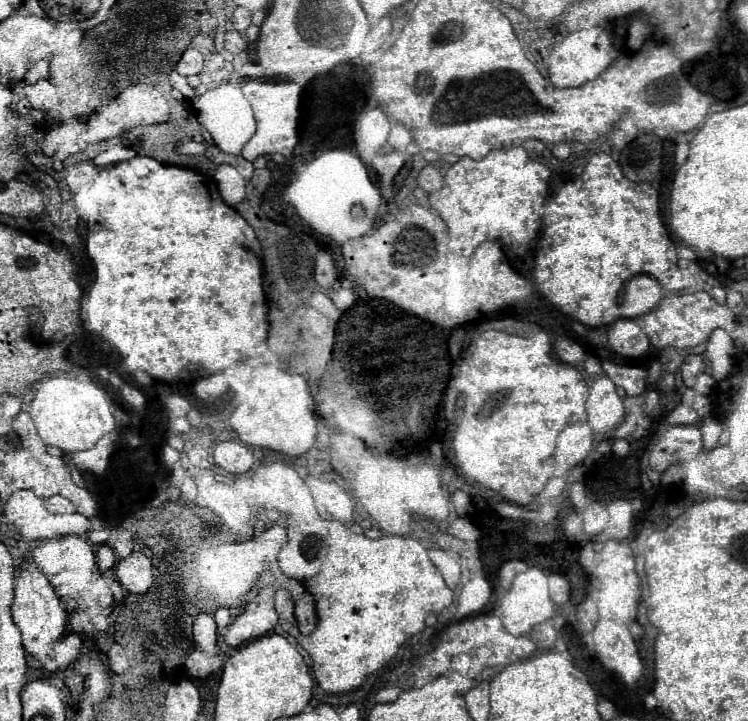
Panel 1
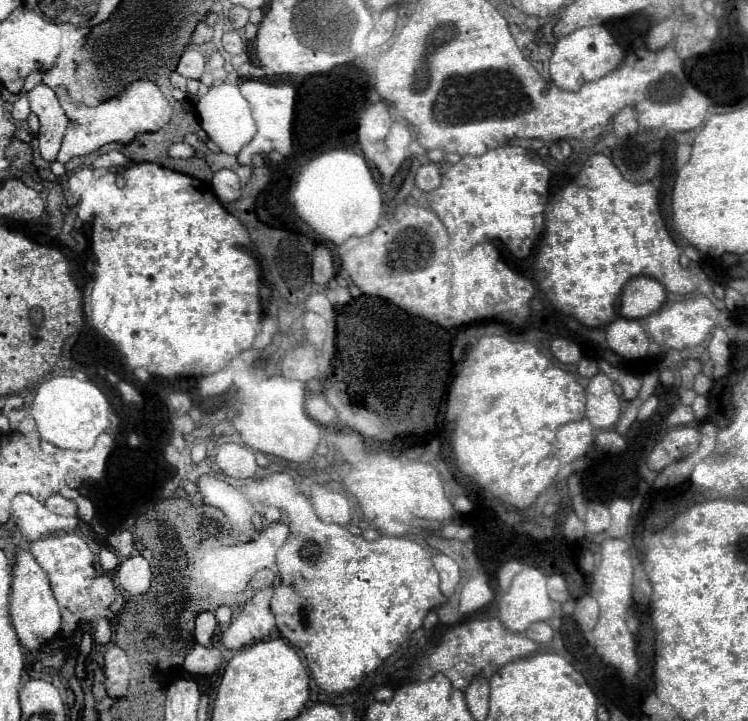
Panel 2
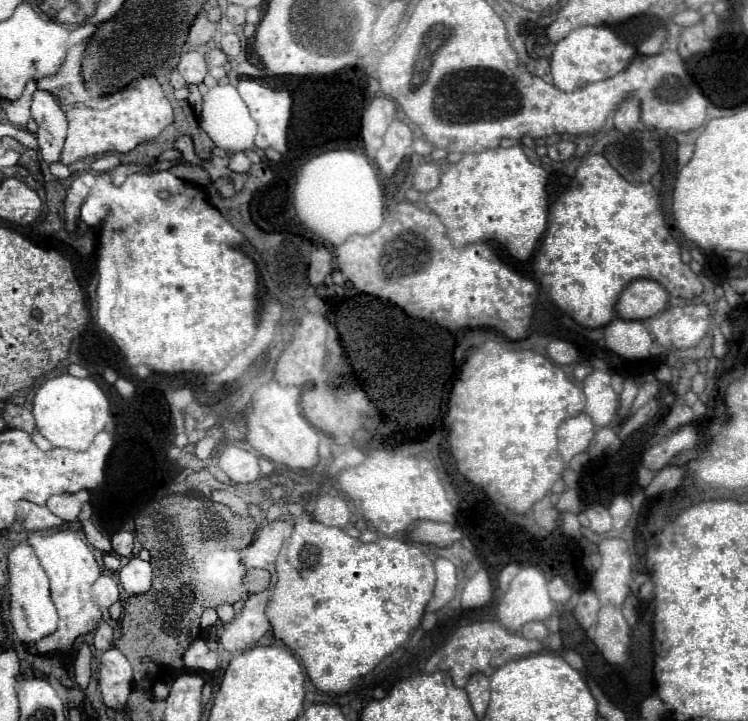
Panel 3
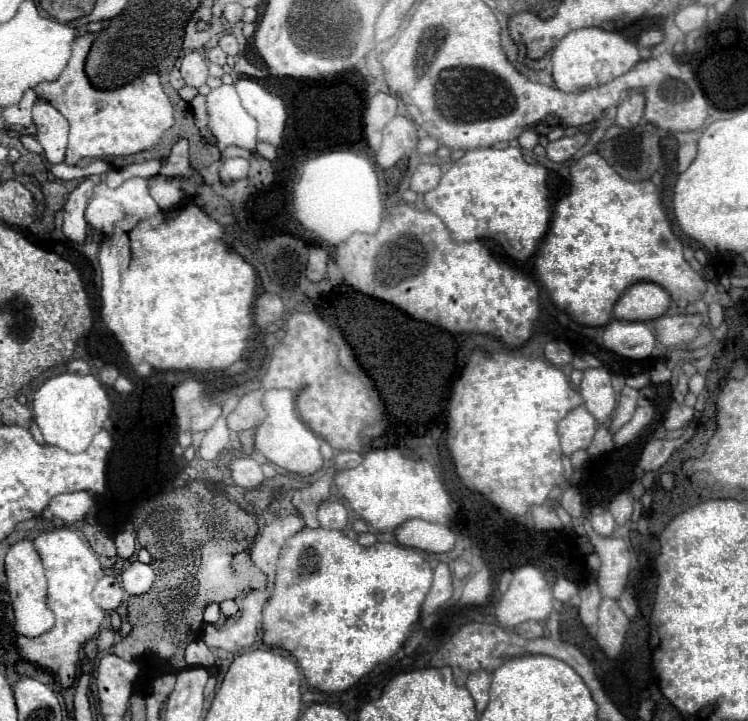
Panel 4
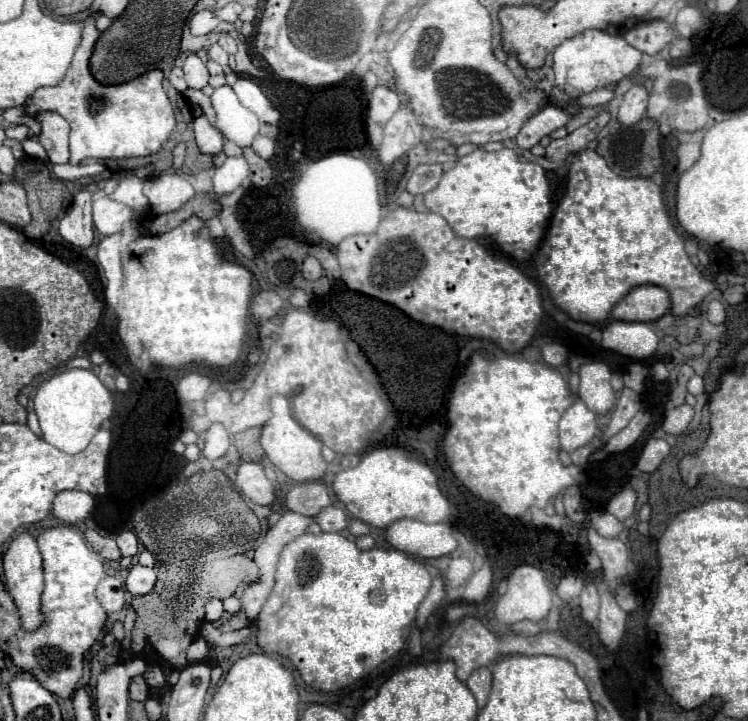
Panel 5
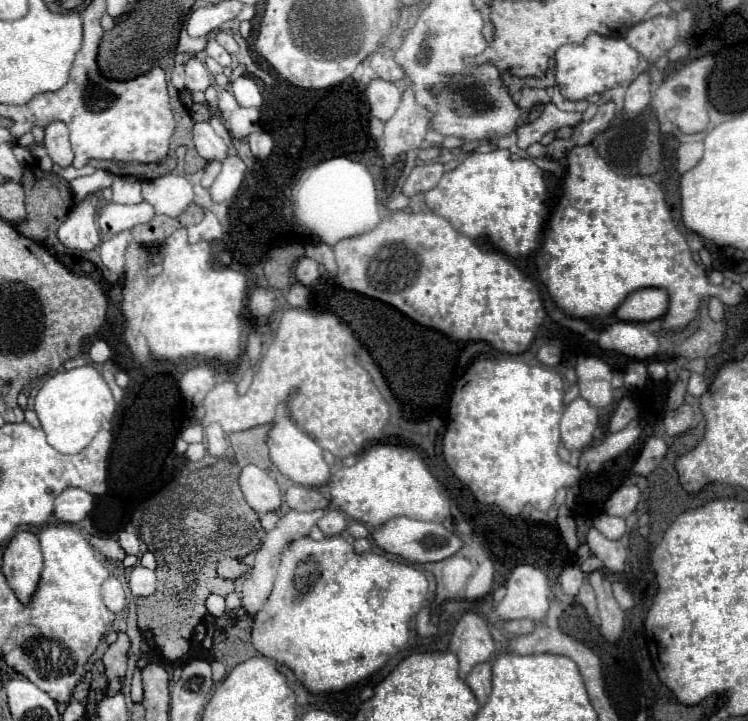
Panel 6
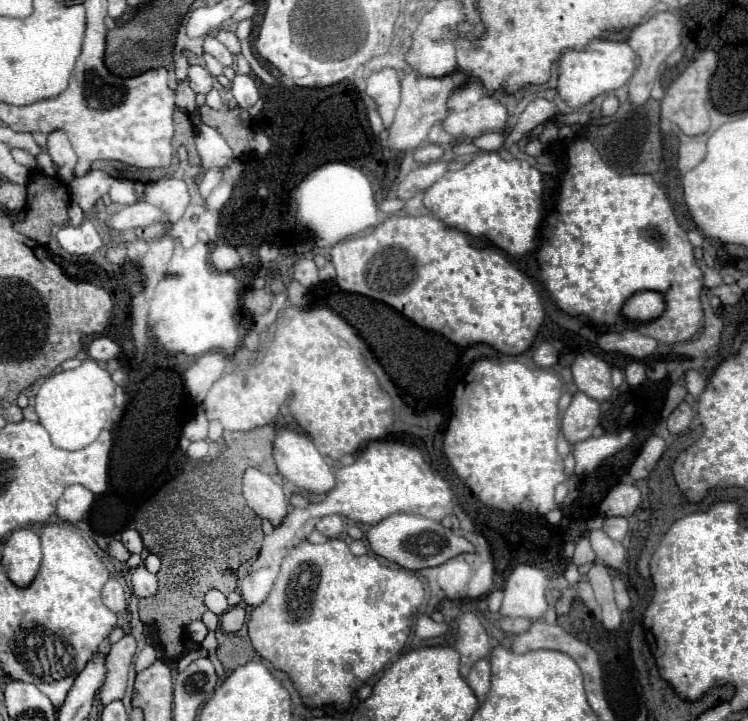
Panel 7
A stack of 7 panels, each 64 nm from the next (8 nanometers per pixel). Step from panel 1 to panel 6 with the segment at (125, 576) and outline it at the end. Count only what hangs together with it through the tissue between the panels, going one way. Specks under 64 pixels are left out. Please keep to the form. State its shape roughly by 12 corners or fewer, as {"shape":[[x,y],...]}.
{"shape":[[140,564],[130,572],[132,596],[150,596],[156,574]]}

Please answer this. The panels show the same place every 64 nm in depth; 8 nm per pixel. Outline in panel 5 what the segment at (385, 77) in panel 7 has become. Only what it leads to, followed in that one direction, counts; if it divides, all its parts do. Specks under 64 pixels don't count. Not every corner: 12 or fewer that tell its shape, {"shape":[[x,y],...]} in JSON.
{"shape":[[376,86],[368,98],[368,118],[386,124],[400,108],[400,94]]}

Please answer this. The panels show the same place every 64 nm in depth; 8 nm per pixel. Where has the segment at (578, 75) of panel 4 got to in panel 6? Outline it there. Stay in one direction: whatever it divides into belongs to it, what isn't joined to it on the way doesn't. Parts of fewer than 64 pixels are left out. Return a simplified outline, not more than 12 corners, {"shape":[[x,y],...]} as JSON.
{"shape":[[600,34],[556,52],[570,102],[630,82],[640,54]]}

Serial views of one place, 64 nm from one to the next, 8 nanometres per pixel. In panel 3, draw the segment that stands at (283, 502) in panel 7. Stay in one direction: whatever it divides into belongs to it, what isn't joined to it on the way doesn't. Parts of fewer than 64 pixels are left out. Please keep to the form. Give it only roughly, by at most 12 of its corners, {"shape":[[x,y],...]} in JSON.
{"shape":[[226,444],[218,466],[232,482],[260,478],[258,456]]}

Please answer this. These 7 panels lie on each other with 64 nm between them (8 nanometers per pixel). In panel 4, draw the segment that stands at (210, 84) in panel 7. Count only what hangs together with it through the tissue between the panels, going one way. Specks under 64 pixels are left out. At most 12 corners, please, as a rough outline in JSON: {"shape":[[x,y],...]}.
{"shape":[[198,52],[182,58],[180,72],[188,86],[200,88],[208,64]]}

